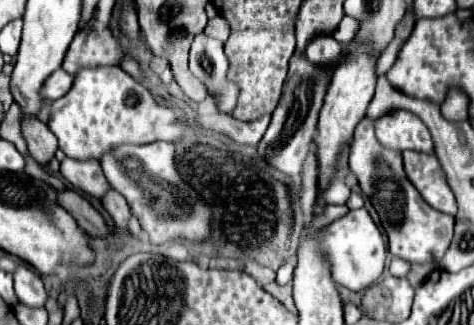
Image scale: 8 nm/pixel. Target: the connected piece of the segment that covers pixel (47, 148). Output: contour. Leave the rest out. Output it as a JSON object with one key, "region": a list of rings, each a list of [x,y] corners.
{"region":[[[24,119],[22,121],[22,135],[26,137],[30,155],[36,159],[36,163],[40,167],[46,169],[58,149],[56,135],[40,119]]]}

